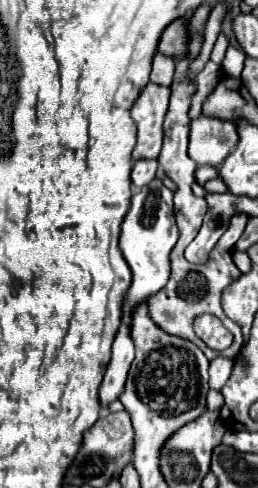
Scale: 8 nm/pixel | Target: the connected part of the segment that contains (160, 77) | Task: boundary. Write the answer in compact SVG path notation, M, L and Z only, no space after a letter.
M155 53L153 57L153 69L151 69L151 81L169 87L173 81L173 73L175 73L175 61L169 55L163 53Z

